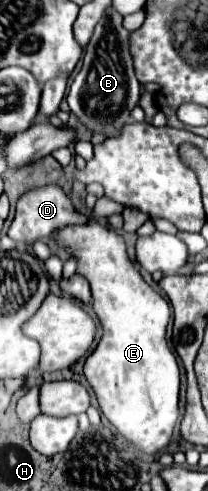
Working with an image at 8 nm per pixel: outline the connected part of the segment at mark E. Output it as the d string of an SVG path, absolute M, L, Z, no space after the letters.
M97 223L71 225L55 233L55 239L59 245L67 247L73 257L77 257L79 261L77 273L87 277L87 281L91 283L93 309L103 327L103 337L97 349L85 361L85 377L97 395L103 415L113 427L117 427L117 433L139 451L147 455L155 455L171 443L173 427L179 421L181 373L177 359L167 347L167 339L165 339L171 309L167 301L155 289L151 289L141 277L141 273L133 267L125 251L125 241L113 229L105 229Z

